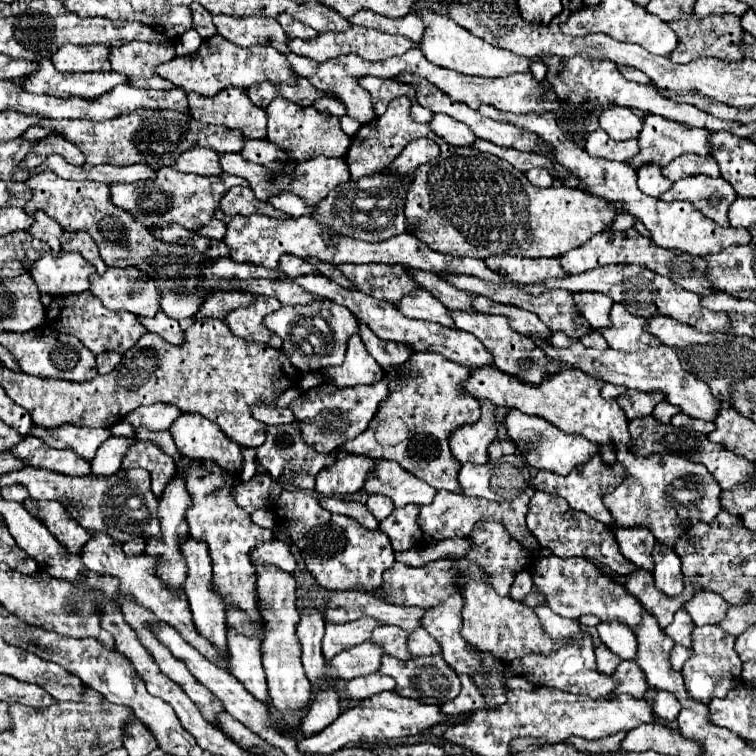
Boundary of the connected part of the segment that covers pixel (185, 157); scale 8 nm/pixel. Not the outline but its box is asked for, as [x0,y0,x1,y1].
[173,148,223,176]

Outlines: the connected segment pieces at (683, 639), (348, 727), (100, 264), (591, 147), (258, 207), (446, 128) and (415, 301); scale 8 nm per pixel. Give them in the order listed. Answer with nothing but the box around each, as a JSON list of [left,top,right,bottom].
[[663,608,693,646],[297,692,449,754],[61,232,107,274],[585,128,639,162],[215,186,283,222],[429,114,477,146],[397,290,455,328]]

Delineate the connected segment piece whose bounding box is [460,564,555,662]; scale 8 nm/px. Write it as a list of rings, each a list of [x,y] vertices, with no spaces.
[[[469,564],[467,574],[467,585],[460,589],[464,598],[461,635],[469,644],[491,652],[503,662],[521,658],[527,652],[549,654],[555,650],[555,644],[547,634],[543,634],[541,624],[529,606],[515,602],[509,596],[499,596],[495,588],[491,588],[489,576],[477,564]]]

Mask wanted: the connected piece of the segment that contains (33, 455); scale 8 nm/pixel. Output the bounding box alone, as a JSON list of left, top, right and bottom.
[11,436,91,476]

